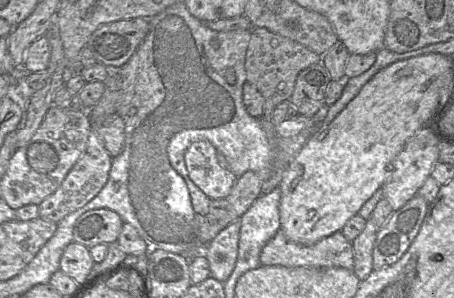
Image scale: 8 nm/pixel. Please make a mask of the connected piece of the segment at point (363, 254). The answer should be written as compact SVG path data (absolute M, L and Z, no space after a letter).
M367 219L361 234L353 240L354 272L360 281L368 278L373 269L373 249L378 228L372 219Z

